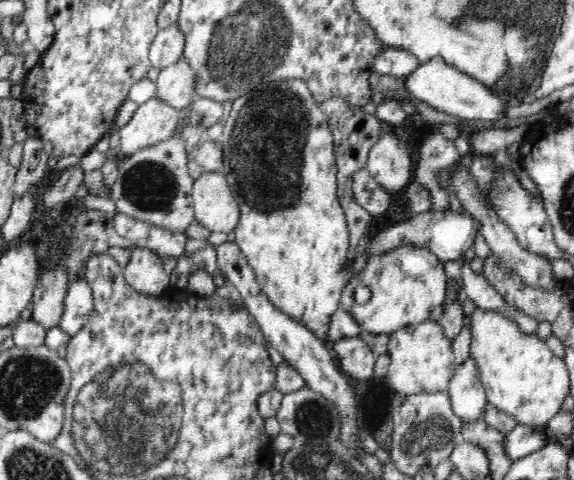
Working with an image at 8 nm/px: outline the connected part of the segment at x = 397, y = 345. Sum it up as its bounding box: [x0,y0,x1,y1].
[386,320,454,395]

